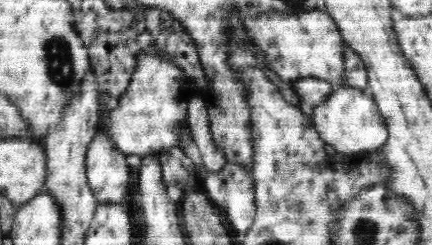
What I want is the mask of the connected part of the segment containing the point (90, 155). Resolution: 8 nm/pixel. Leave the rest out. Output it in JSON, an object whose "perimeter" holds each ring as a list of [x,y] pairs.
{"perimeter":[[[105,130],[92,139],[86,155],[87,181],[98,205],[116,204],[128,196],[132,168],[126,163],[115,143],[107,138]]]}

